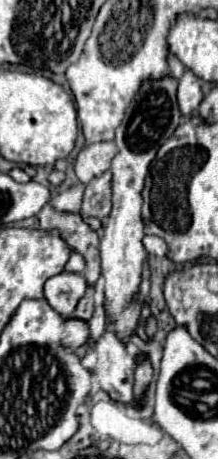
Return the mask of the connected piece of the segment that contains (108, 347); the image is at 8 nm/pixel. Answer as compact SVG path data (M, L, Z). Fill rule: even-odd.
M106 330L100 342L94 344L94 350L98 352L98 362L94 368L98 386L116 402L132 402L136 368L134 356L126 352L126 346L110 330Z

